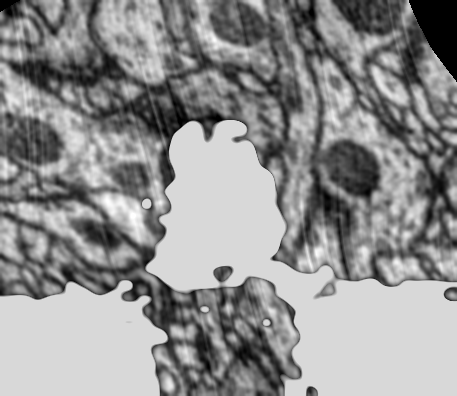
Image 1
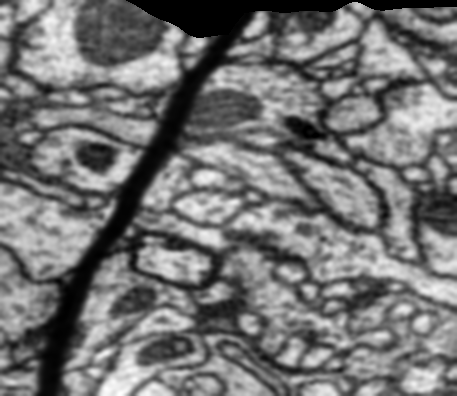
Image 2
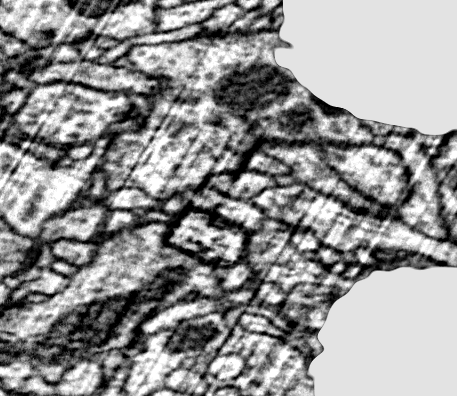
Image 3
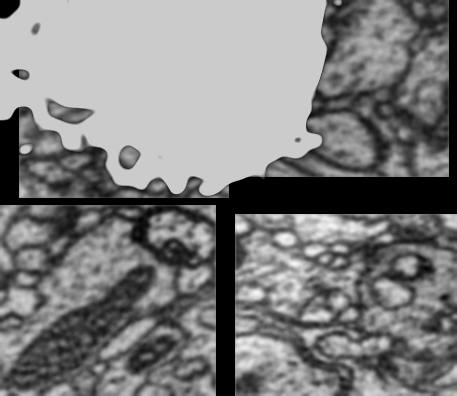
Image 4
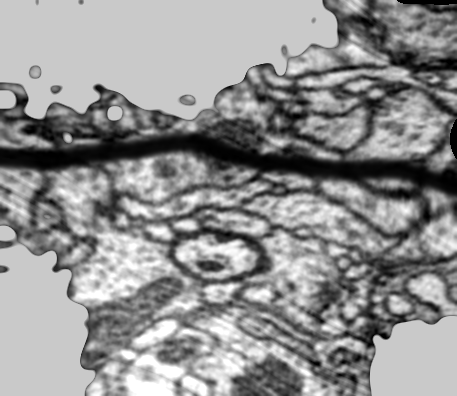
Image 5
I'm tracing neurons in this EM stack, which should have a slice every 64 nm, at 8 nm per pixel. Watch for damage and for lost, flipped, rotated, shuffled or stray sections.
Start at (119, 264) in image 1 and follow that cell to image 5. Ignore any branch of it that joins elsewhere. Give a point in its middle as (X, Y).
(153, 377)

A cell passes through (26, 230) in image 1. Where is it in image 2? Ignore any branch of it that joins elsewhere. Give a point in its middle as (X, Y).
(156, 393)

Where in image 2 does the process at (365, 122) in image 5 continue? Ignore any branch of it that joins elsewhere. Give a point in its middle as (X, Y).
(352, 113)

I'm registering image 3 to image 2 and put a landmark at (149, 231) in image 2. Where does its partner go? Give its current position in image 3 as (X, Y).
(187, 203)

